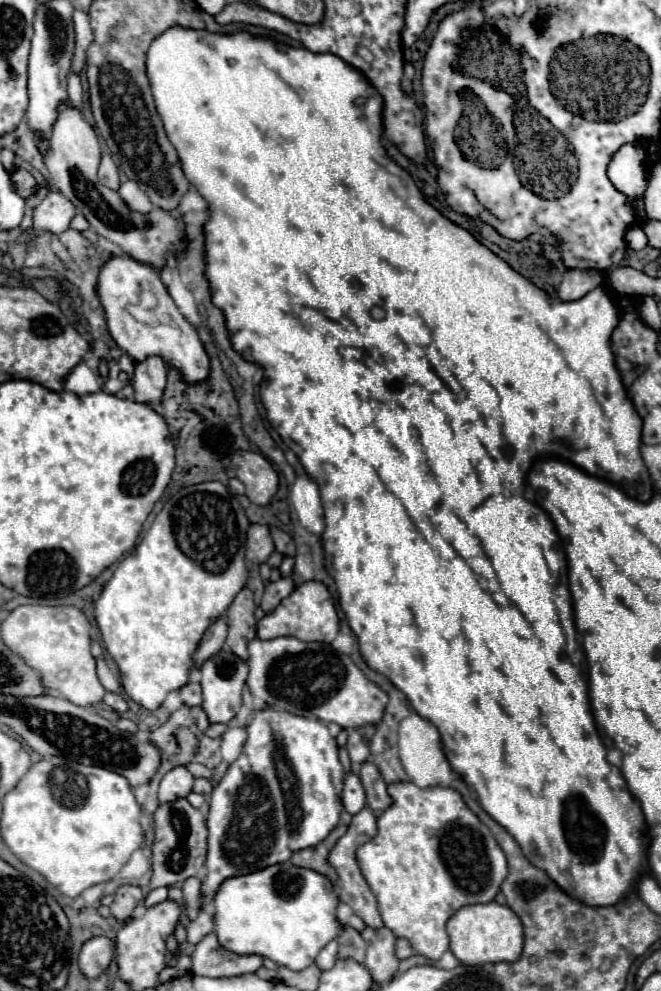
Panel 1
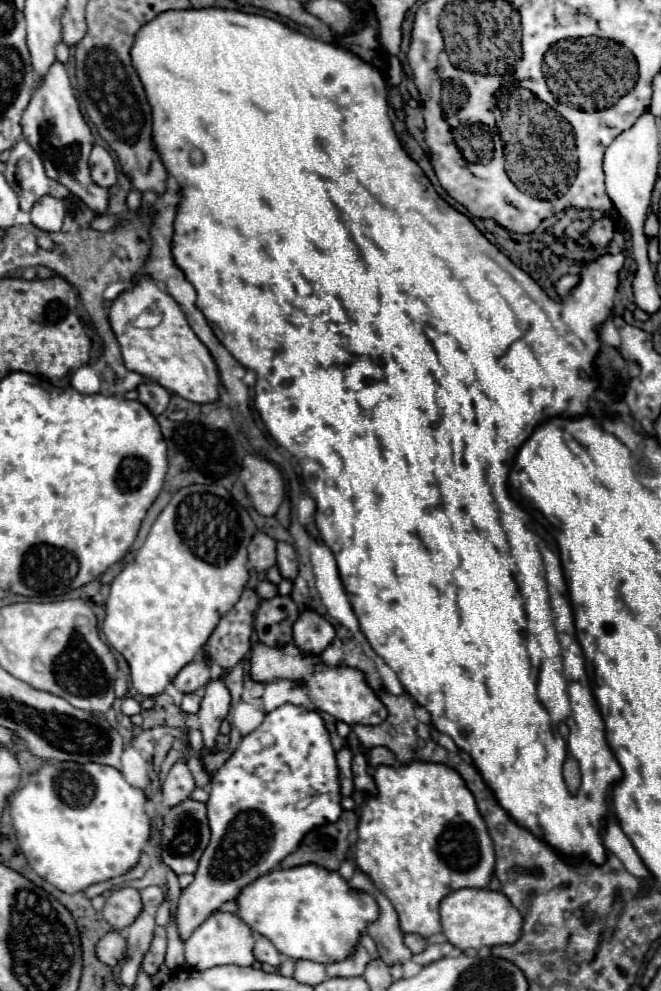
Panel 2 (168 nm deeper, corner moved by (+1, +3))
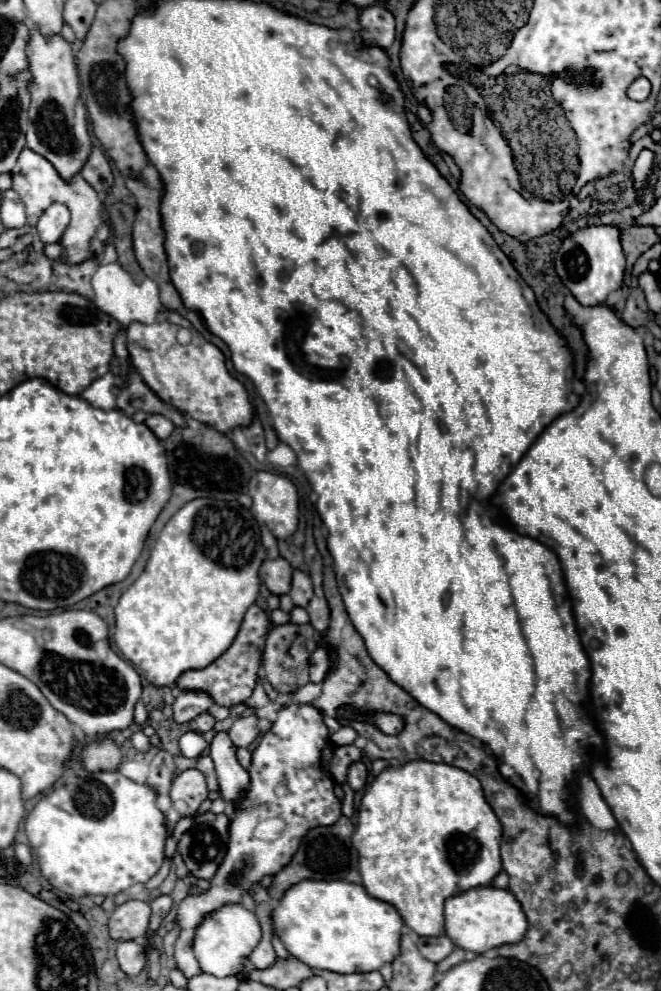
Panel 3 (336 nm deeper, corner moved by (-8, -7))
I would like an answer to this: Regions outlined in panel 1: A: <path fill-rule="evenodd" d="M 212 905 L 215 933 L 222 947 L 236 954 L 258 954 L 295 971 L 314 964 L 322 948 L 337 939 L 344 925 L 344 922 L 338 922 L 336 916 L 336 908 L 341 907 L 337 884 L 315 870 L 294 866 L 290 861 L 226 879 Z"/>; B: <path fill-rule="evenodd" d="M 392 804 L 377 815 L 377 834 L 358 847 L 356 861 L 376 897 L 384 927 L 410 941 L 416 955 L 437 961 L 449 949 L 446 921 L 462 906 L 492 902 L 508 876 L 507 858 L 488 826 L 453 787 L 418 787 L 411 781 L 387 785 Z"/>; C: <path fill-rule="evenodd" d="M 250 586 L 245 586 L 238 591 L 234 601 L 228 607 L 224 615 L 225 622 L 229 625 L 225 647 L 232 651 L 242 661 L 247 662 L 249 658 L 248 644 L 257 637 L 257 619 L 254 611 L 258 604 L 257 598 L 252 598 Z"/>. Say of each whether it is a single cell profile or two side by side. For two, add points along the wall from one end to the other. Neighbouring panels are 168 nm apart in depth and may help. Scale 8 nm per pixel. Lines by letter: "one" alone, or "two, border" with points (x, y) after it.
A: one
B: one
C: one

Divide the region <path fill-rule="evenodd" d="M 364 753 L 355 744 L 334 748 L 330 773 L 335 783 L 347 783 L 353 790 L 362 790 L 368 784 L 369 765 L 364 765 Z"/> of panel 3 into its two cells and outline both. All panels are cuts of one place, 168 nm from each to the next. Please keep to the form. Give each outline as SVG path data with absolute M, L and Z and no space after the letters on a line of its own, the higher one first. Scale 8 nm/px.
M355 744L334 748L334 756L330 760L330 773L335 783L347 783L347 769L351 763L364 759L364 753Z
M364 759L355 761L351 763L347 769L347 784L352 787L351 789L353 790L362 790L368 784L367 779L369 778L367 774L369 765L368 763L364 765L364 762L366 762Z

